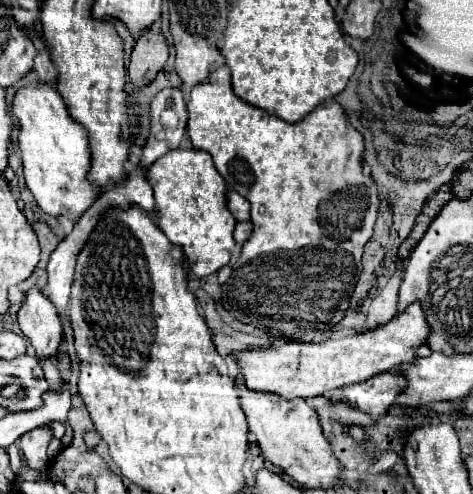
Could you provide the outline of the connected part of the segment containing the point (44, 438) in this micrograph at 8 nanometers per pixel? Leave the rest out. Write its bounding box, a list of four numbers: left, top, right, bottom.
[18,428,52,470]

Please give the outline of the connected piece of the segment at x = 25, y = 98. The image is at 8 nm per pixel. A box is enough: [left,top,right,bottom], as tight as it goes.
[14,82,102,222]

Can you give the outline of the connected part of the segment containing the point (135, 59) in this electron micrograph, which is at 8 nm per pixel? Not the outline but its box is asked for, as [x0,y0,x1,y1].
[128,30,168,88]

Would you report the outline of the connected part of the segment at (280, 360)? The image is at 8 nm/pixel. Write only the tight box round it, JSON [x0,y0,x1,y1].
[232,304,430,398]

